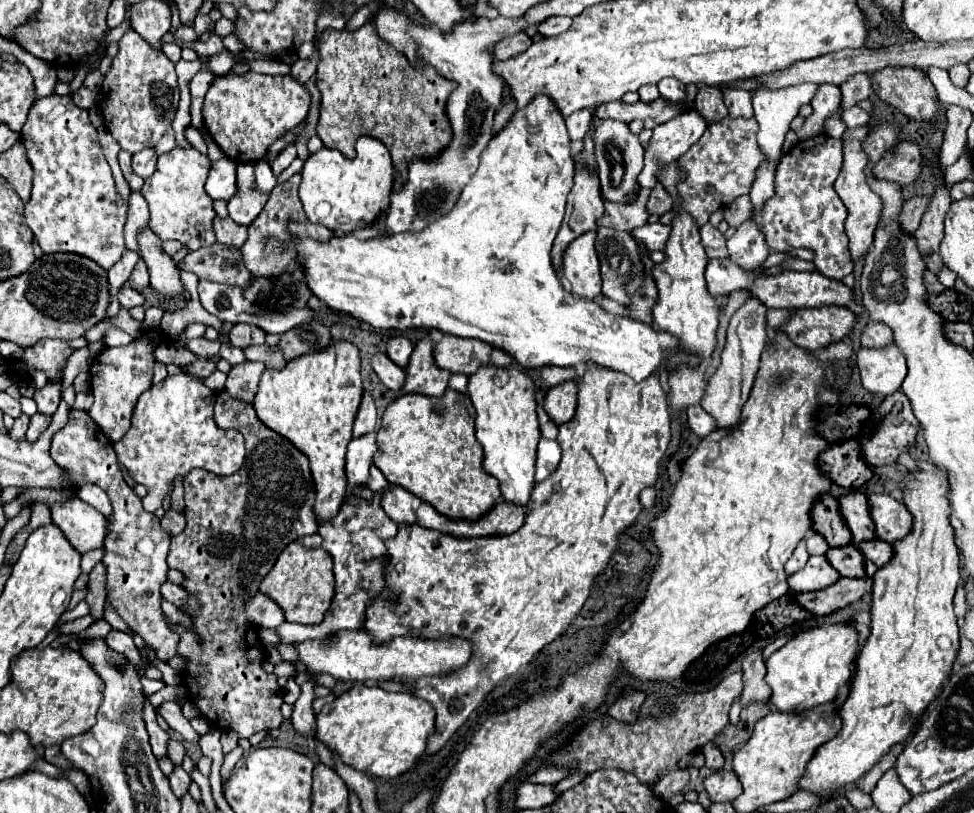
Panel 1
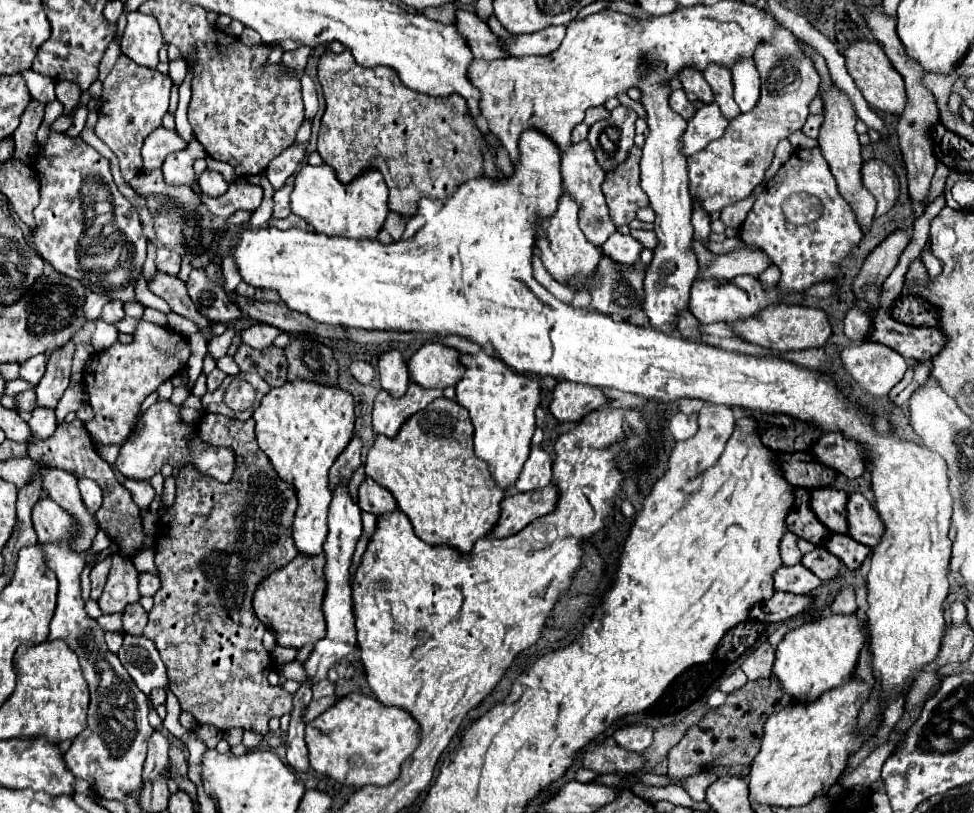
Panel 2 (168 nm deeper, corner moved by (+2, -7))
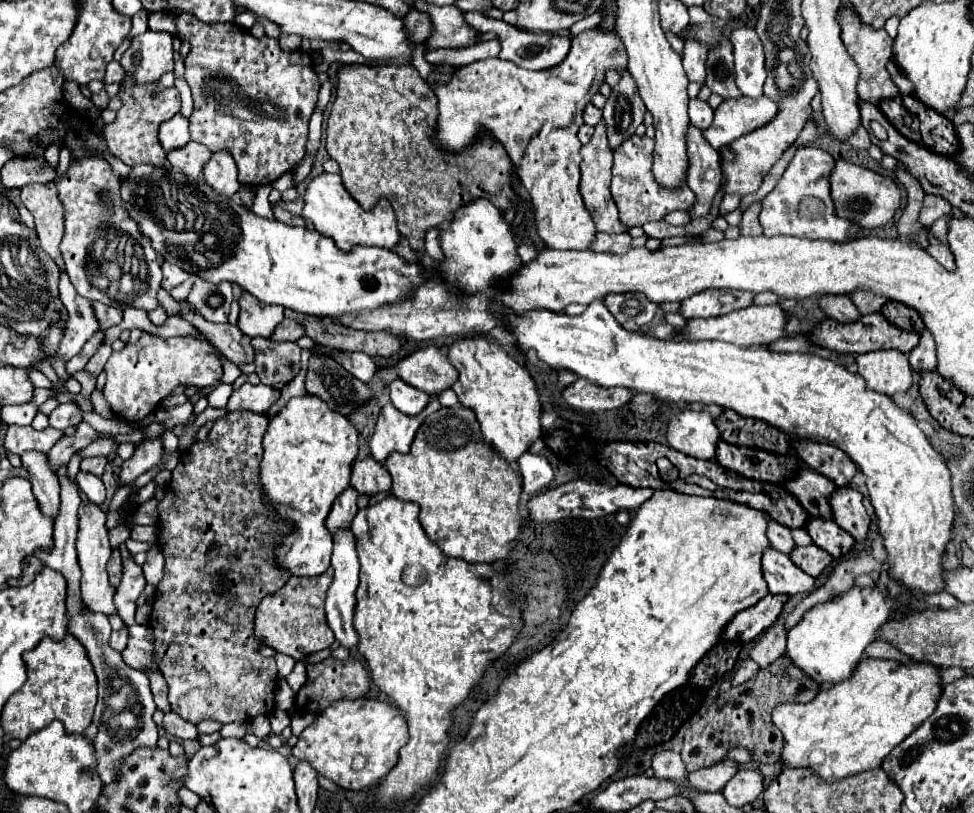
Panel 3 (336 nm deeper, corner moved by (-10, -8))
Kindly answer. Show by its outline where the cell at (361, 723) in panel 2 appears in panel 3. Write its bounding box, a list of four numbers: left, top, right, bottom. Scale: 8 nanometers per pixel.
[292,698,408,790]

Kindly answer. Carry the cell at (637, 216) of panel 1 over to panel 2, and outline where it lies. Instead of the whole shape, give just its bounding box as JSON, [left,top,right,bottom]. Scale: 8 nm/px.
[562,141,616,247]

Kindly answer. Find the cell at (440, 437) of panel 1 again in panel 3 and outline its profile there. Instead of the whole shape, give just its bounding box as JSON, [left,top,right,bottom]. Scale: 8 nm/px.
[388,408,522,564]

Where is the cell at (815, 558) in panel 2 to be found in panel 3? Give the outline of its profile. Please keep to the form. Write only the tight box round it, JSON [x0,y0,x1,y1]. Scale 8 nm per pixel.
[790,546,834,576]

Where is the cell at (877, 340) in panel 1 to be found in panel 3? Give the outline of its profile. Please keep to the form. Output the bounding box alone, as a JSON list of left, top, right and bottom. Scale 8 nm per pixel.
[820,296,862,324]

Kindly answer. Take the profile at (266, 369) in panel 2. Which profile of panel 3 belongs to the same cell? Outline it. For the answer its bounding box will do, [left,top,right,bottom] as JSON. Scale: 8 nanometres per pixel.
[254,338,300,386]

